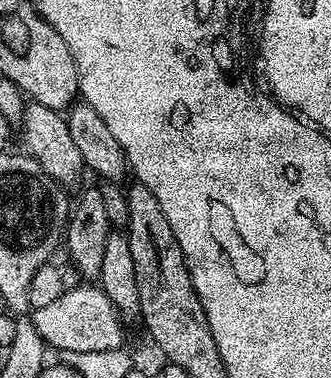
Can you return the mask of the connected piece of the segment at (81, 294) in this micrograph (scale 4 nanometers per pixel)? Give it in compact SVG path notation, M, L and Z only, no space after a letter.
M99 286L68 287L59 295L57 302L49 302L49 306L34 309L30 318L46 347L51 350L59 348L60 353L117 352L124 347L124 317Z

